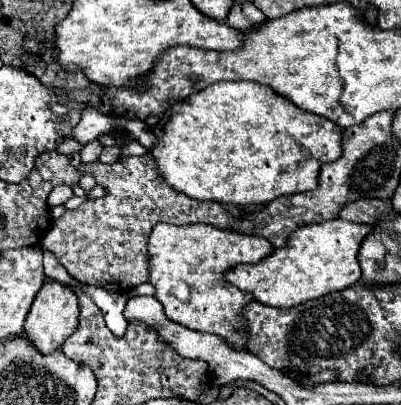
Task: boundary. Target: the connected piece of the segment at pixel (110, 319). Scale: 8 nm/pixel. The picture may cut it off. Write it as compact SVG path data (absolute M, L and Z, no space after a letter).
M83 284L83 288L93 298L93 302L101 308L105 322L107 322L107 328L115 336L123 336L125 328L127 328L127 320L123 318L123 308L125 308L129 296L127 294L115 294L115 292L101 290L101 288L87 286L87 284Z

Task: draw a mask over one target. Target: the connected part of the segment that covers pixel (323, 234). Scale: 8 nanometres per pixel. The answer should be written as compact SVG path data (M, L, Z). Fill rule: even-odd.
M341 218L325 220L321 224L305 224L289 236L283 248L277 248L271 256L255 266L235 266L225 274L225 278L233 286L253 294L257 302L275 308L291 308L331 292L341 292L361 278L357 252L371 230L373 226L369 224L353 224Z

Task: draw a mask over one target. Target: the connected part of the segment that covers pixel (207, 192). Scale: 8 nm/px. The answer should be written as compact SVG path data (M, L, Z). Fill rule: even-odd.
M219 82L199 94L173 104L167 122L155 128L157 144L151 148L161 176L179 192L197 200L215 200L231 204L267 204L285 194L315 190L319 168L335 162L341 150L343 130L321 116L299 110L285 96L257 82Z

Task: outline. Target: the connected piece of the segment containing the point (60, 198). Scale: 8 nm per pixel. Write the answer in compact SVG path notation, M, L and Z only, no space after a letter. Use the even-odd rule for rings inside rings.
M57 186L57 188L53 188L51 194L49 194L49 208L65 204L65 200L69 200L71 196L73 196L73 190L69 186Z

